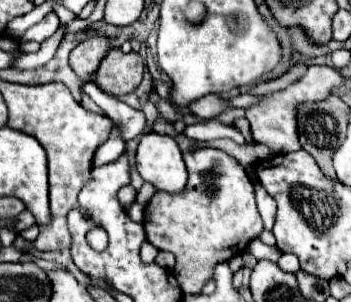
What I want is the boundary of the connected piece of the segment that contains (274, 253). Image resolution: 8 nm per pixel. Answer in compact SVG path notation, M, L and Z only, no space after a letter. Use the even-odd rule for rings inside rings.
M256 238L248 244L248 252L252 256L256 256L258 260L270 260L270 262L278 262L278 258L282 256L282 252L278 248L272 248L272 246L264 244L260 238Z

